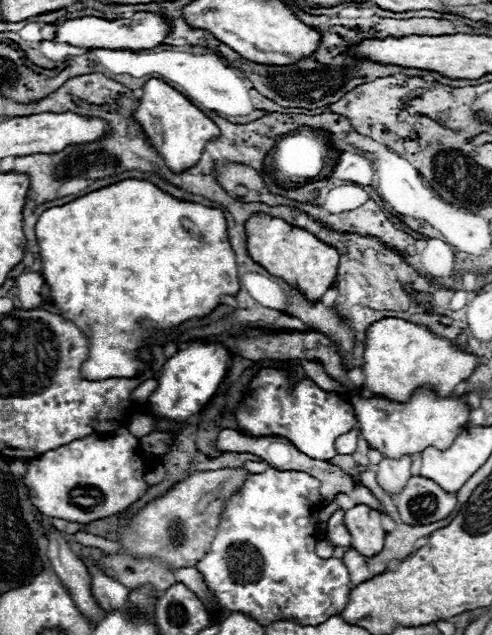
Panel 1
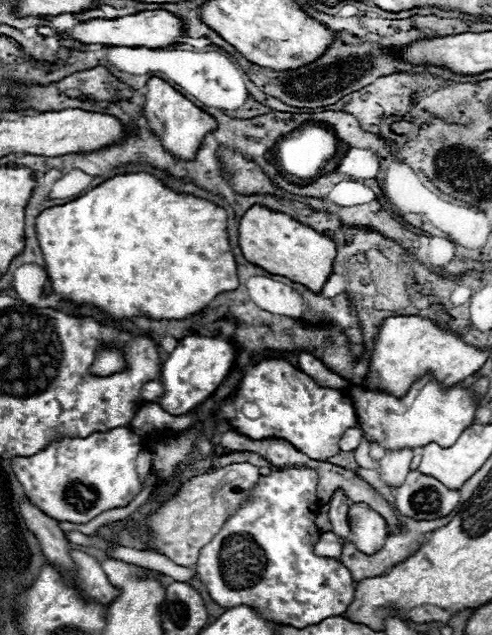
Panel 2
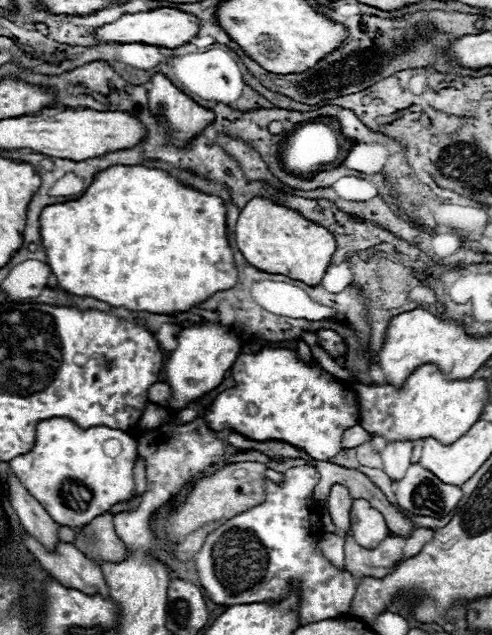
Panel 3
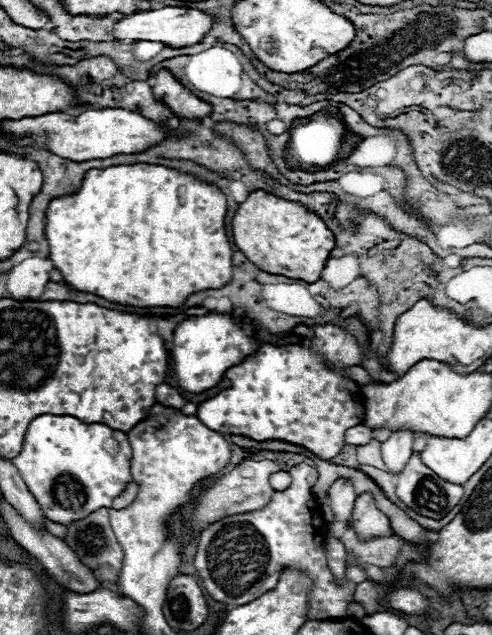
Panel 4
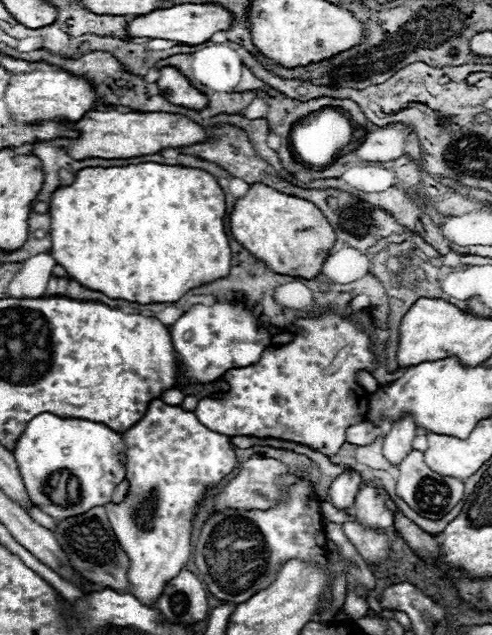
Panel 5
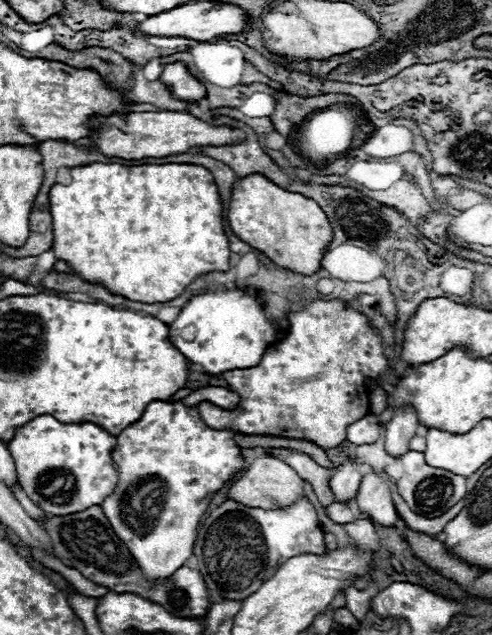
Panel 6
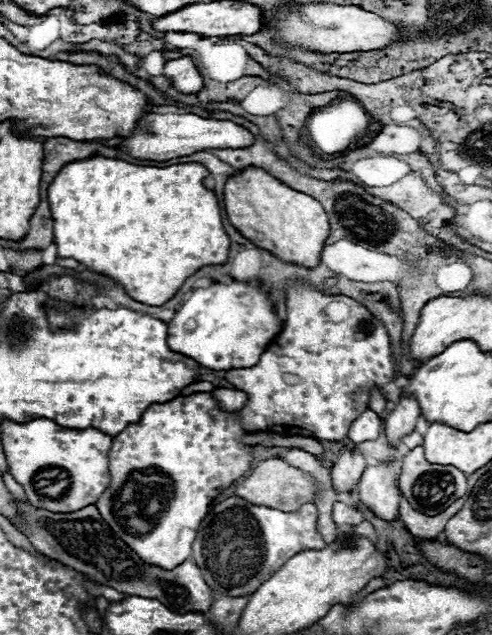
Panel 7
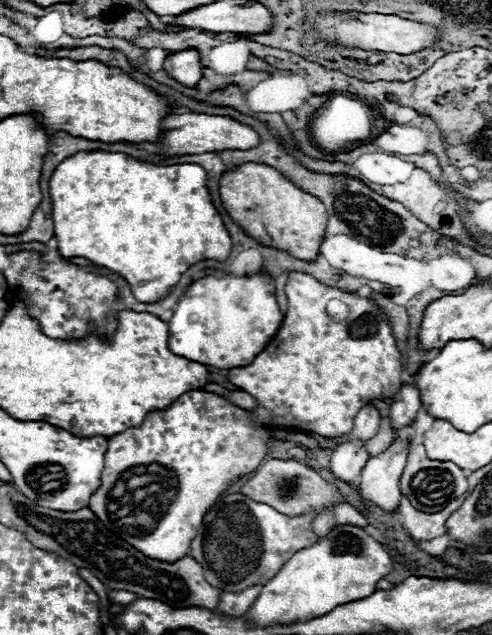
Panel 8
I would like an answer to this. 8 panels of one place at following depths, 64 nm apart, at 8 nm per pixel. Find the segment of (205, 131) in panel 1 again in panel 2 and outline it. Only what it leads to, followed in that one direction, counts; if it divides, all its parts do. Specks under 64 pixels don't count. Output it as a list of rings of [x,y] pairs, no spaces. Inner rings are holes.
[[[156,76],[150,78],[146,86],[148,86],[148,92],[144,94],[146,96],[144,118],[148,120],[150,130],[160,138],[164,150],[170,152],[176,160],[184,160],[184,162],[194,160],[204,136],[218,128],[216,120],[210,114],[206,114],[204,110],[200,110],[198,106],[194,106],[186,96],[182,96],[162,78],[156,78]]]

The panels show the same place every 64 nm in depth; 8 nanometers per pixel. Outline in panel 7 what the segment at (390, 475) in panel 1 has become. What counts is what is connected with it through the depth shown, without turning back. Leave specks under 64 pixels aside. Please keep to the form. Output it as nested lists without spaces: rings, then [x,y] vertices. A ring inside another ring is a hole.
[[[412,396],[410,398],[400,398],[396,408],[390,412],[390,416],[384,422],[386,438],[392,444],[392,448],[396,448],[406,434],[414,432],[418,416],[420,416],[418,402]]]

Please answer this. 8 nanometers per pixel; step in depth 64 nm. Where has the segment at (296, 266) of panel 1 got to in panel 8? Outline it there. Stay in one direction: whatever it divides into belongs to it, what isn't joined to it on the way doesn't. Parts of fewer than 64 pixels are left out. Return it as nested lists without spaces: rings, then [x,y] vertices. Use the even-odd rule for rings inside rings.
[[[242,164],[228,170],[220,180],[220,198],[230,218],[260,244],[284,250],[290,256],[306,262],[314,262],[322,238],[328,226],[328,214],[324,204],[288,182],[280,172],[264,164]]]

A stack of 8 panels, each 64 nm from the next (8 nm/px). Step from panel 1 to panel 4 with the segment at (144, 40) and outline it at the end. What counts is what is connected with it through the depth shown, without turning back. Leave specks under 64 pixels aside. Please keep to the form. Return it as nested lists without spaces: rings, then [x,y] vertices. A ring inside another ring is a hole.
[[[166,6],[158,10],[148,10],[148,12],[134,12],[126,16],[124,20],[114,24],[112,34],[114,34],[114,40],[150,40],[150,42],[162,42],[164,46],[170,46],[170,48],[182,48],[182,46],[192,46],[200,42],[210,30],[210,24],[212,24],[212,18],[200,10]]]

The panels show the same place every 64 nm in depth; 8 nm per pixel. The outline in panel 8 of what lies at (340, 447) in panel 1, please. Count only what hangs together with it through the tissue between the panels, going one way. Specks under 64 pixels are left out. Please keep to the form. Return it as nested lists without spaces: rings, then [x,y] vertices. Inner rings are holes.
[[[372,404],[364,406],[354,418],[354,426],[352,426],[350,436],[354,440],[370,440],[370,438],[374,438],[378,434],[378,430],[380,430],[380,420],[382,420],[382,416]]]

